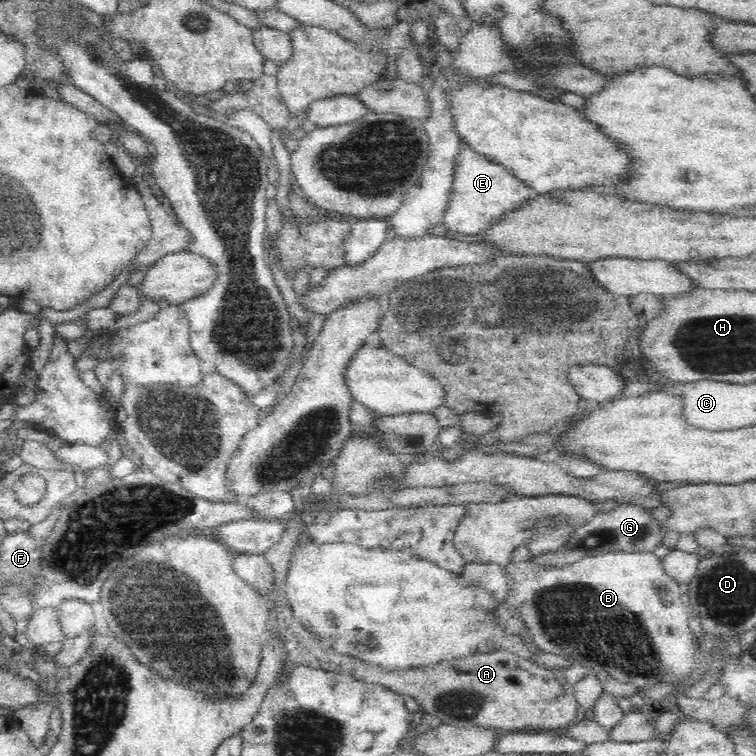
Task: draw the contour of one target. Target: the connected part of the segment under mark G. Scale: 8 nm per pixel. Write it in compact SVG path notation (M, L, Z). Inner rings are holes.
M624 504L618 506L612 512L600 511L586 526L574 530L573 534L567 539L556 552L542 552L542 554L534 555L530 563L540 565L544 569L554 567L565 567L574 564L586 558L586 556L598 556L605 552L614 552L623 550L624 552L636 552L639 550L654 551L656 547L663 544L663 529L661 522L654 522L646 513L644 507L634 506L632 504Z

